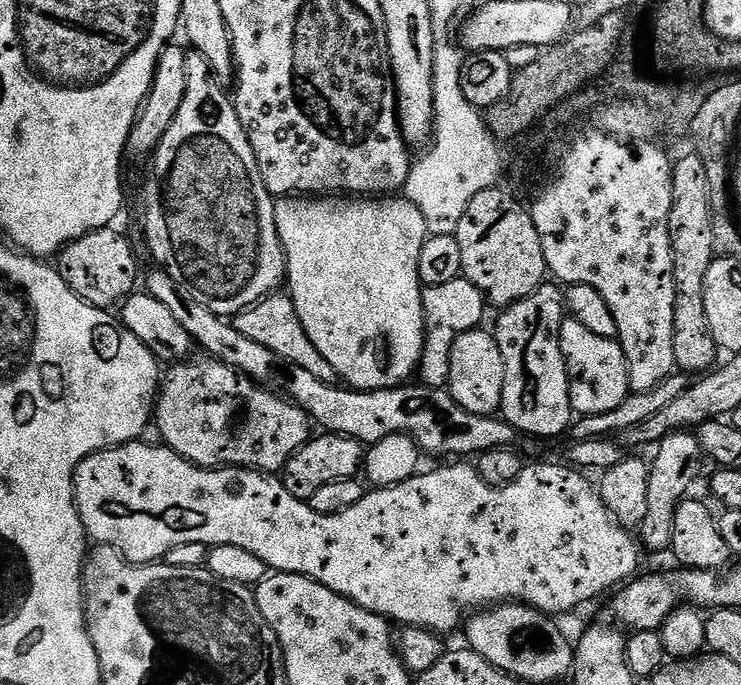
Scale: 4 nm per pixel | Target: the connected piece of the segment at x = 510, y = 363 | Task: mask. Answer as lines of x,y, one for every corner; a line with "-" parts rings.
545,282
518,302
509,304
499,313
494,327
494,335
498,342
498,350
502,350
504,359
504,385
500,399
500,412
510,427
516,428
520,434
528,436
560,436
569,431
574,420
572,403
570,402
570,386
568,371
560,345
560,331
566,319
564,293
555,283

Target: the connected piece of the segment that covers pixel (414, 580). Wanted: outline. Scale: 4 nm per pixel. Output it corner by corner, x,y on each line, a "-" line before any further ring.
139,442
119,444
116,448
107,448
101,452
94,452
87,456
76,468
76,509
84,523
84,531
89,537
96,539
97,545
105,544
118,550
132,564
154,564
163,561
174,546
187,544
221,544
222,546
242,546
242,550
250,550
262,562
266,562
273,573
289,572
316,580
322,586
342,594
347,600
353,600
358,606
370,610
374,614
383,616
389,622
400,626
412,625
416,628
426,628
431,632
447,634
452,632
469,614
477,610
487,609
505,602
529,604
539,612
557,614
568,612
603,592
611,593
617,586
631,581
637,575
636,567
640,564
641,545
637,537
624,525
619,524
610,514
608,507
601,498
597,485
587,480
583,471
560,464
532,464
529,463
514,478
514,482
503,486
487,484
475,467
468,462
452,462
449,468
436,468
433,472
421,471
410,477
406,482
395,484
389,488
378,488
365,491
362,502
354,502
350,510
342,510
338,514
318,514
312,509
311,503
294,498
290,490
286,490
283,479
279,475
269,474
250,468
200,468
182,458
163,443
158,445
144,445

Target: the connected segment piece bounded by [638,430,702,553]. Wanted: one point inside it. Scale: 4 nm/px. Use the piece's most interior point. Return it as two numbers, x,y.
676,466

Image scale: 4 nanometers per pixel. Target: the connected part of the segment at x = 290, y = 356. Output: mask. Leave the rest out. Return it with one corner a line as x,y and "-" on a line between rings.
273,294
265,296
257,304
251,304
243,312
231,317
231,324
236,327
238,334
246,334
246,338
251,338
253,342
258,342
261,346
266,346
266,350
274,350
278,358
286,358
286,362
295,362
297,366
302,366
314,378
322,378
322,382
336,384
338,377
334,366
318,354
318,346
310,342
306,330
302,326
302,318
298,318
298,310
294,310
294,302
291,295

